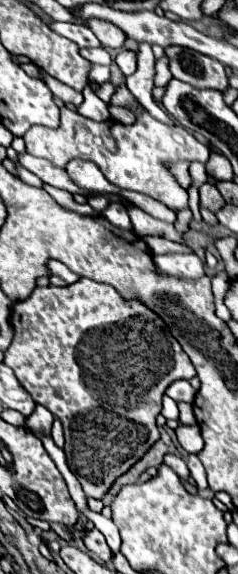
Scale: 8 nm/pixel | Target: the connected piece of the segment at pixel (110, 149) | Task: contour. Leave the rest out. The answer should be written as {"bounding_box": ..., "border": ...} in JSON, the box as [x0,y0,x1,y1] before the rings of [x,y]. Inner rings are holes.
{"bounding_box":[23,106,209,210],"border":[[[61,106],[61,126],[57,130],[33,125],[23,134],[25,148],[31,156],[45,158],[51,164],[65,168],[69,160],[91,160],[99,166],[103,176],[121,190],[143,192],[173,210],[189,208],[187,190],[177,182],[165,162],[207,162],[209,146],[195,140],[183,126],[165,126],[149,112],[137,116],[135,124],[125,126],[113,120],[95,122],[65,106]]]}

